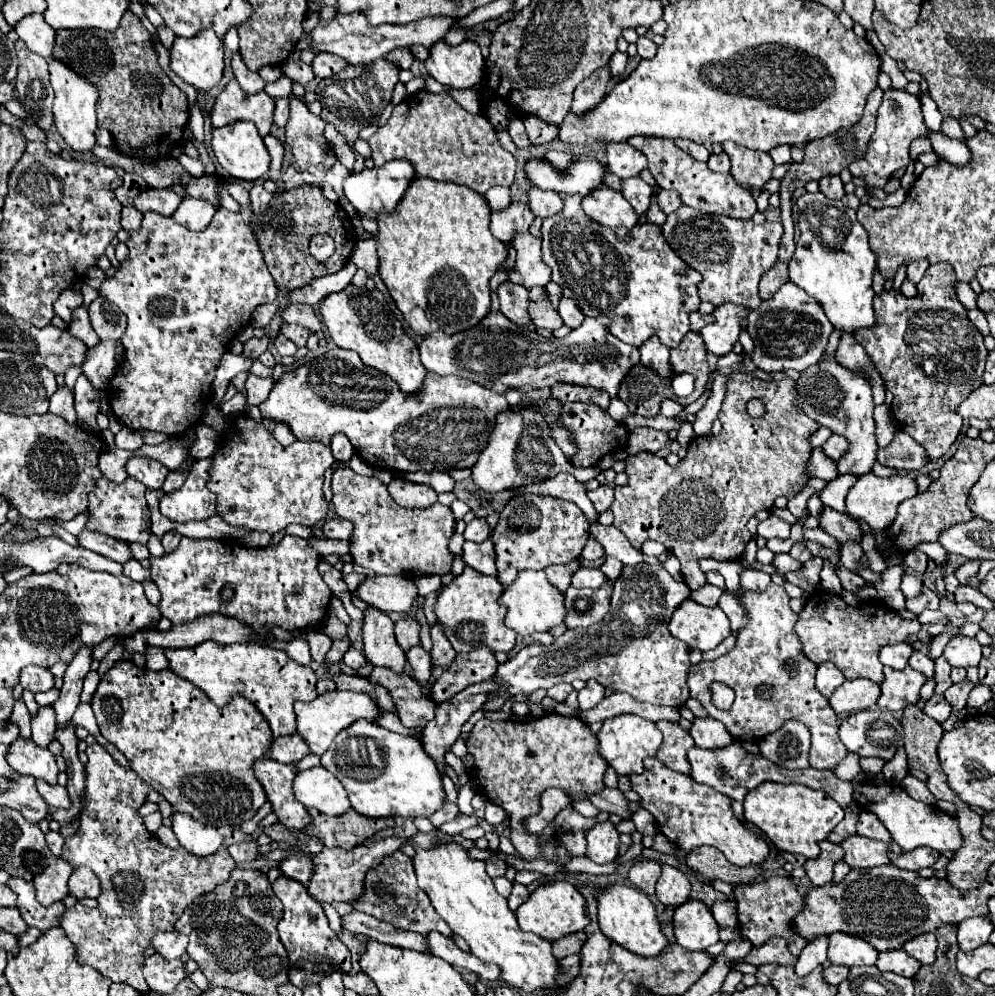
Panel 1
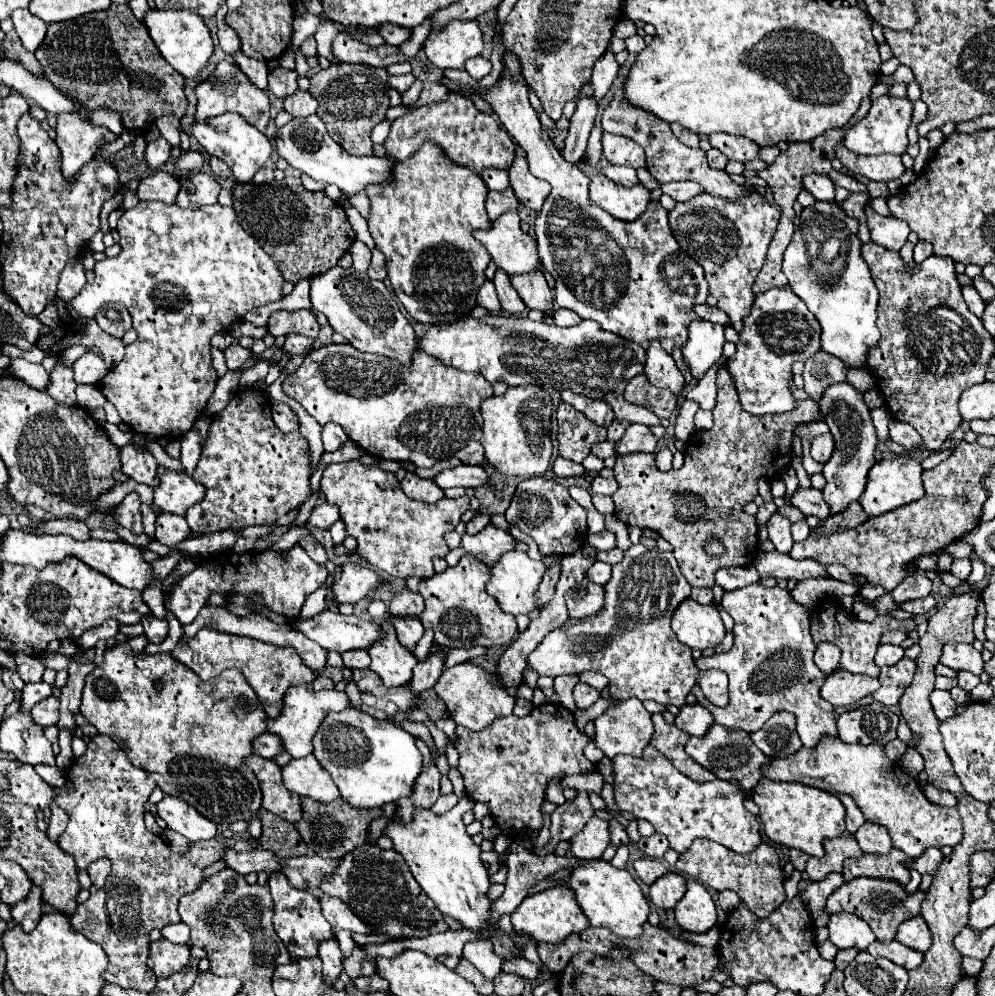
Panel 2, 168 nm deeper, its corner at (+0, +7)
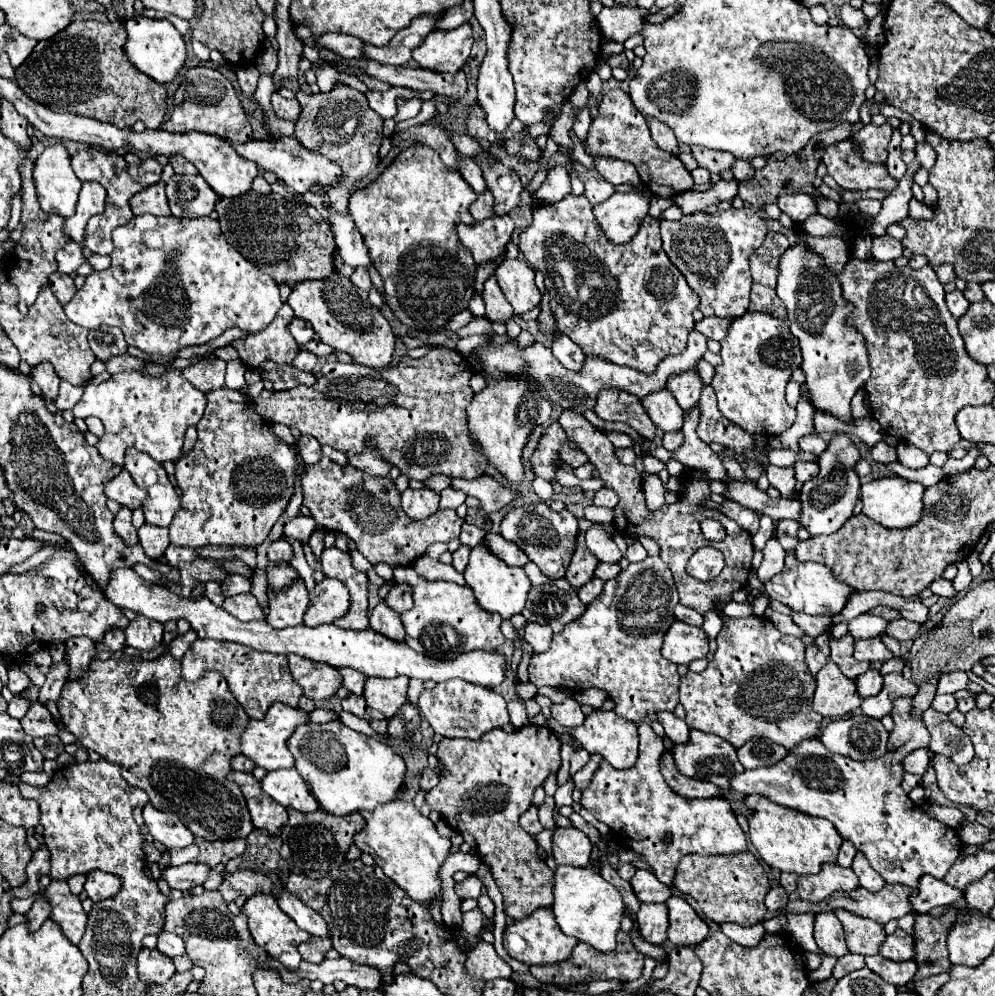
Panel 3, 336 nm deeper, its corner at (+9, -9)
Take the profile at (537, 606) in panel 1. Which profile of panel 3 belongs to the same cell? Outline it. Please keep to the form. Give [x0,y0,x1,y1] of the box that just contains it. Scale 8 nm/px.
[464,542,530,620]

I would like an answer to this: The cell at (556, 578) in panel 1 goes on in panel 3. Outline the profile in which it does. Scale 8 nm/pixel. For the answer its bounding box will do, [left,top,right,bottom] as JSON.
[524,622,552,654]

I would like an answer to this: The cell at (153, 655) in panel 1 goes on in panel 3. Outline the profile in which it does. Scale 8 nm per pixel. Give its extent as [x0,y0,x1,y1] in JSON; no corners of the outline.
[126,616,164,650]

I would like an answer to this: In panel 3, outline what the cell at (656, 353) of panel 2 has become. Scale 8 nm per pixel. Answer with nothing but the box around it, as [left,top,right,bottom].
[642,388,684,432]

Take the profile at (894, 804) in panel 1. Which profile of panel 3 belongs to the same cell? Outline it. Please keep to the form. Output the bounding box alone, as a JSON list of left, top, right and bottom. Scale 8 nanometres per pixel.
[730,698,960,888]

